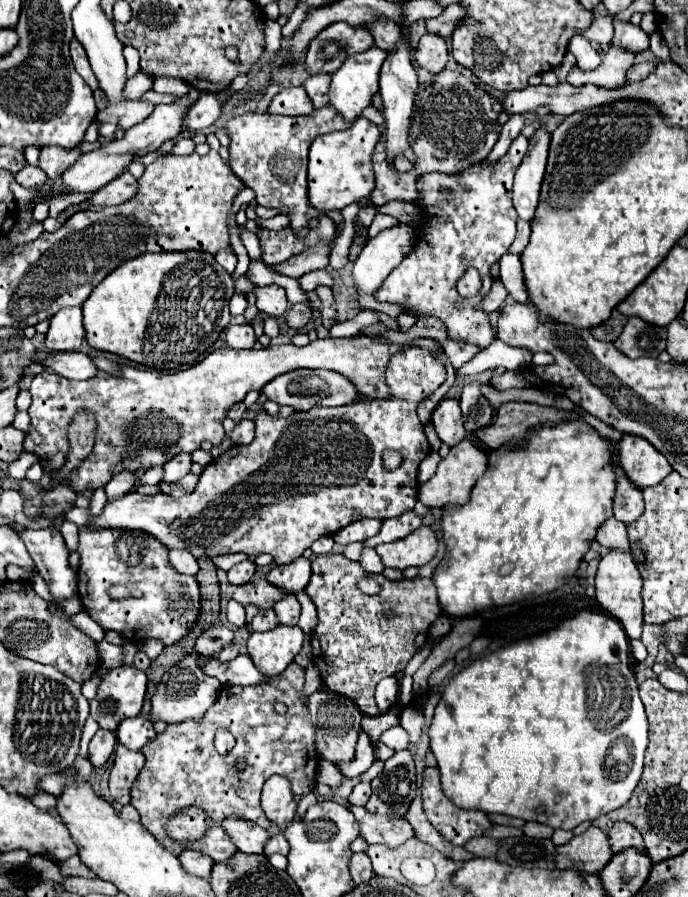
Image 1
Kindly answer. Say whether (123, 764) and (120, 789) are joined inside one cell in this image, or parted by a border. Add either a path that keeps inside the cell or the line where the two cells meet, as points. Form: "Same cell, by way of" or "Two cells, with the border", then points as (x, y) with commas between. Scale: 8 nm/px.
Same cell, by way of (120, 777)

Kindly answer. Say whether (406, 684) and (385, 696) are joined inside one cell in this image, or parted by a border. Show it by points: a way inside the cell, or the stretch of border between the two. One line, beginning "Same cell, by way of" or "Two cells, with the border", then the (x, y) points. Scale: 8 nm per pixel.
Two cells, with the border (398, 704), (398, 697), (400, 693), (400, 676)

